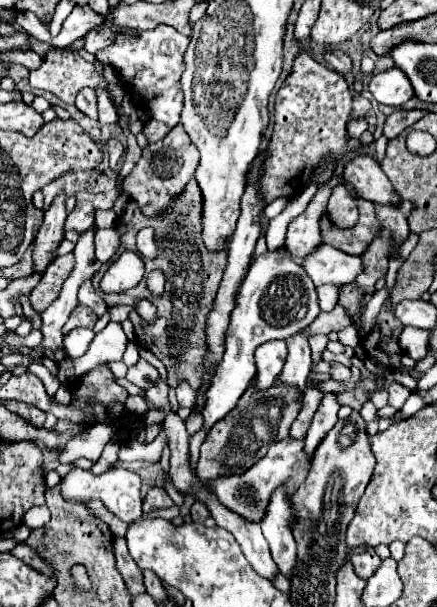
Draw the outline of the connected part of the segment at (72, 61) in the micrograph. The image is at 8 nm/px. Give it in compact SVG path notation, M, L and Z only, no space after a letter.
M71 44L69 48L51 48L49 56L39 70L31 72L29 84L37 90L47 90L61 98L67 106L75 102L81 88L107 88L103 74L95 72L95 66L79 56L81 46Z

